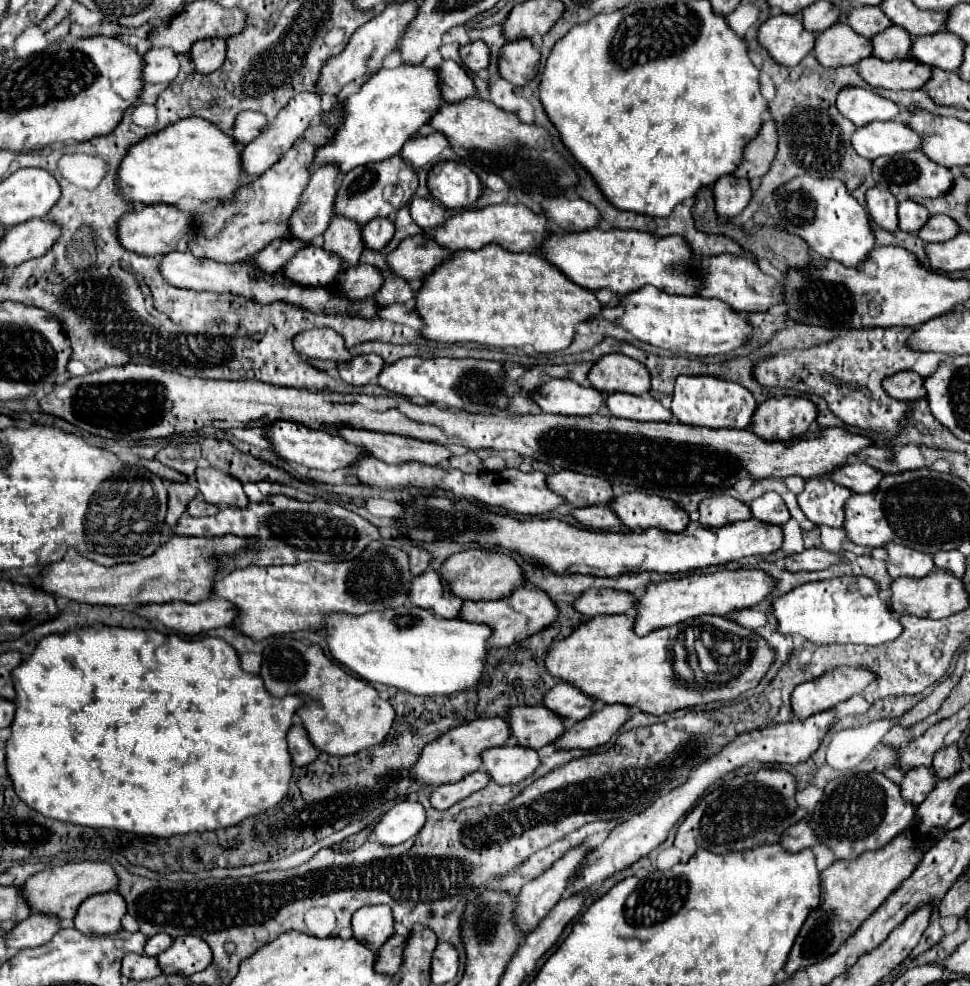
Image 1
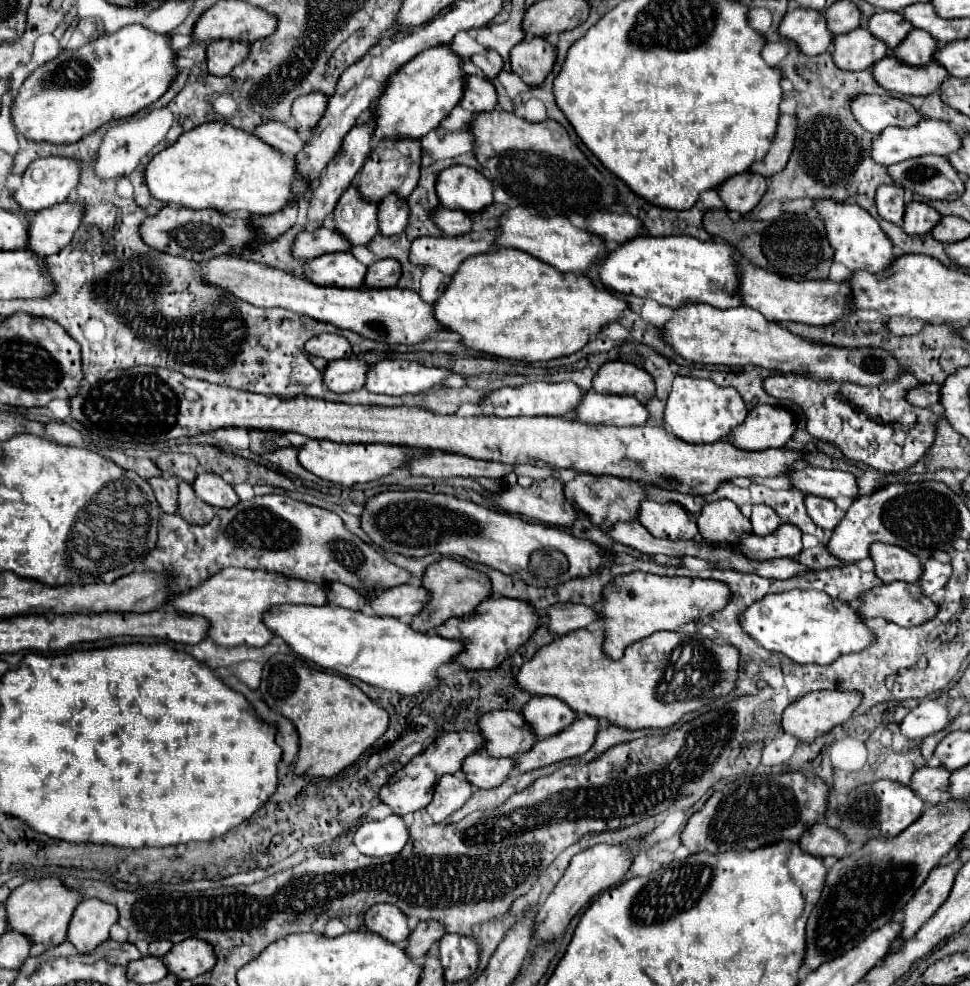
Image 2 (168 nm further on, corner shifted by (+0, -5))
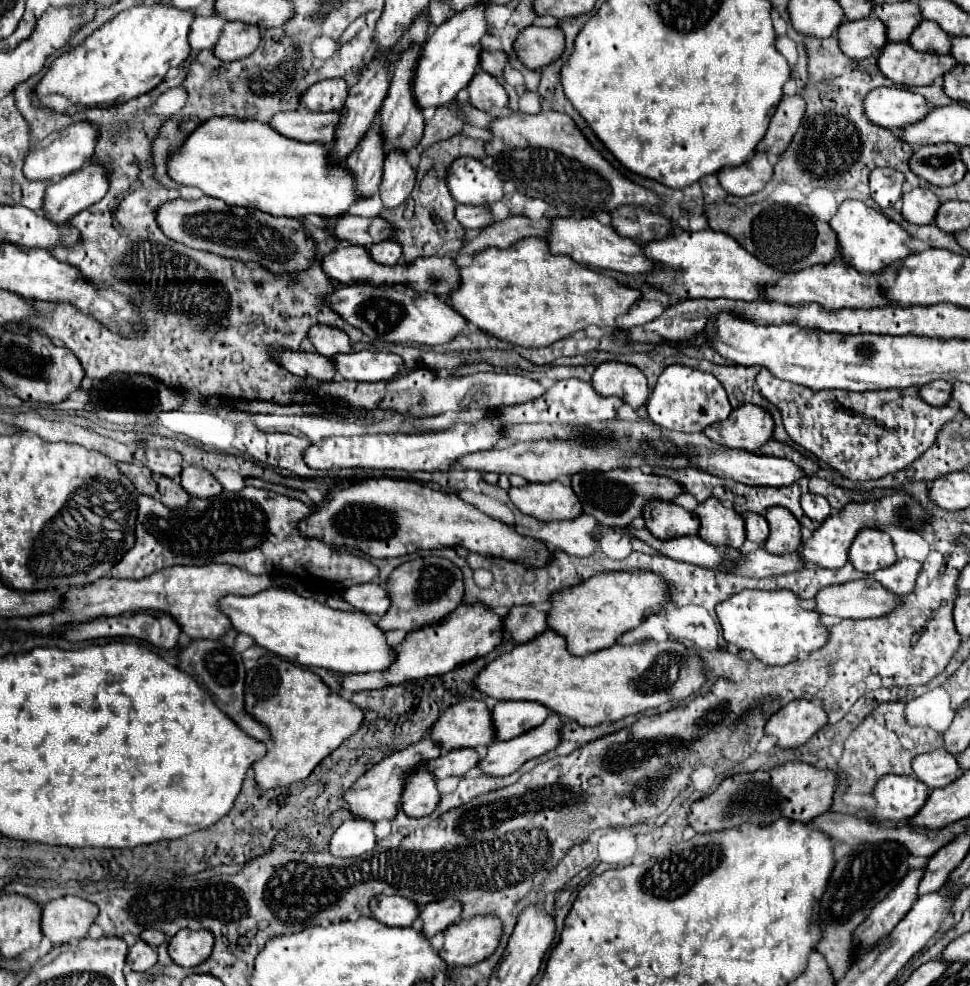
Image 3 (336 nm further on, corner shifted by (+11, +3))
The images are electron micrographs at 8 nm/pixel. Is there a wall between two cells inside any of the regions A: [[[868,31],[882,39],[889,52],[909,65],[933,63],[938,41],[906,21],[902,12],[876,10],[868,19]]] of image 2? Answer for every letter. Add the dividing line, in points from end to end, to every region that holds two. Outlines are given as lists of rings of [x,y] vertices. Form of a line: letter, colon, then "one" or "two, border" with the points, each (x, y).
A: two, border (916, 28), (895, 48), (889, 51)

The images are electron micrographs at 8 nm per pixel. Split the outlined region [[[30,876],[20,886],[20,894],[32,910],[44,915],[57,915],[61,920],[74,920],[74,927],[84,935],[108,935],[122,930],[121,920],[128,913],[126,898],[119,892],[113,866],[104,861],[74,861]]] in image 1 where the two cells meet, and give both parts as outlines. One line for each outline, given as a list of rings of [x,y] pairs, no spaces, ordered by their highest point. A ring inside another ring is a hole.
[[[74,861],[63,866],[49,866],[48,869],[30,876],[20,886],[20,894],[25,897],[26,903],[32,910],[42,912],[44,915],[57,915],[61,920],[74,920],[77,911],[89,896],[104,892],[116,891],[118,877],[113,866],[104,861]]]
[[[110,891],[89,896],[80,905],[74,927],[84,935],[108,935],[122,930],[121,920],[128,913],[126,898]]]

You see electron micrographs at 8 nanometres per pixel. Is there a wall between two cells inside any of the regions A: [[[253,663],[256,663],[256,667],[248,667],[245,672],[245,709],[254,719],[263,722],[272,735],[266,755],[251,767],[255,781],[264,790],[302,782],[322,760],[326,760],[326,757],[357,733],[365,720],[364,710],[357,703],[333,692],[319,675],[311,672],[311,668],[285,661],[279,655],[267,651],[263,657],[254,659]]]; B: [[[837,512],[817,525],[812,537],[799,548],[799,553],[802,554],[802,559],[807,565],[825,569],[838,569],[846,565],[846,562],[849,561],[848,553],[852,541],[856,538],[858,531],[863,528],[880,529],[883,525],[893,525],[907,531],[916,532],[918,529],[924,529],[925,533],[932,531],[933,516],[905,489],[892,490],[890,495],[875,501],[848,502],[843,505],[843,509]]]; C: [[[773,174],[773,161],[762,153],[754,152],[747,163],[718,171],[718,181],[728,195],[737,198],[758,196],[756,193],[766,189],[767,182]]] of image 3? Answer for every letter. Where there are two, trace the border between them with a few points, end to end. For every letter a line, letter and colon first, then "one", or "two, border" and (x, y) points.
A: one
B: one
C: one

